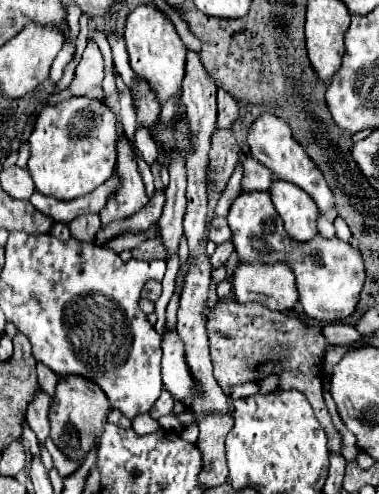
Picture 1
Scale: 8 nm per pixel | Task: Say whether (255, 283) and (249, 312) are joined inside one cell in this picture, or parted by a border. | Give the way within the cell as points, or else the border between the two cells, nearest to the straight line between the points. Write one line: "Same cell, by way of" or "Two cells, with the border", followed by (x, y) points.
Two cells, with the border (233, 295), (239, 302), (242, 303), (256, 302), (257, 304), (261, 304), (261, 306), (265, 306), (265, 308), (269, 308), (269, 310), (289, 313)

